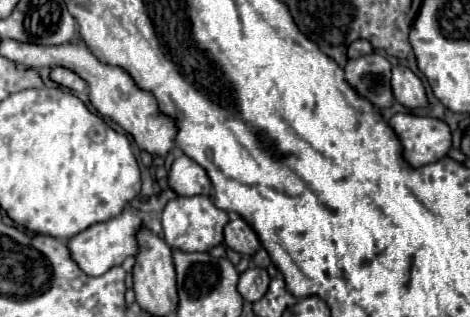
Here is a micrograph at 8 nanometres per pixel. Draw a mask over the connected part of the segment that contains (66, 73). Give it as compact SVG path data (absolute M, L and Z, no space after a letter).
M53 67L49 77L51 77L51 81L55 81L57 85L67 87L67 89L71 89L71 91L75 91L75 93L87 89L85 81L81 81L81 77L77 77L73 71L69 71L69 69L65 69L65 67Z

